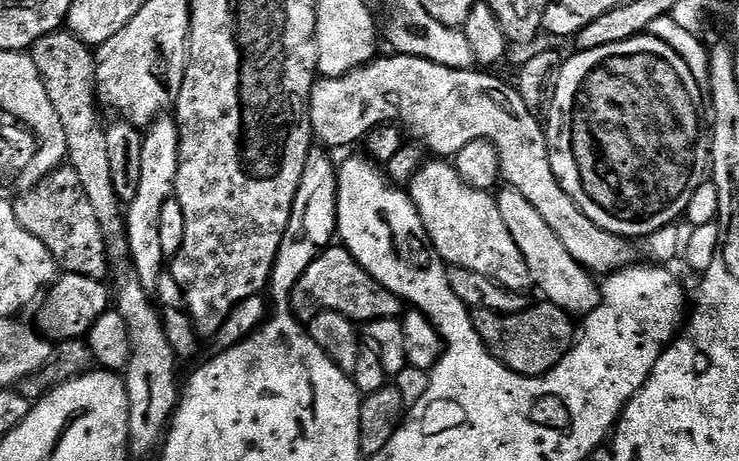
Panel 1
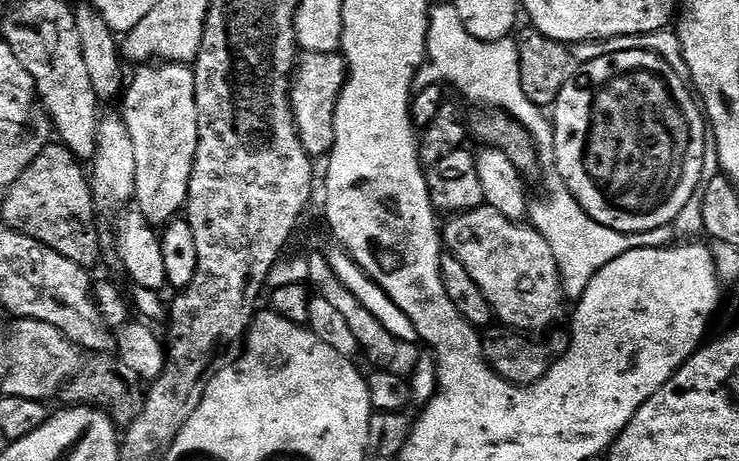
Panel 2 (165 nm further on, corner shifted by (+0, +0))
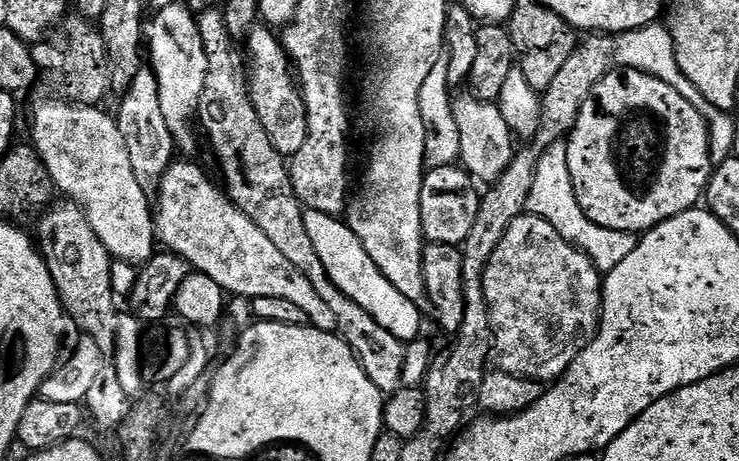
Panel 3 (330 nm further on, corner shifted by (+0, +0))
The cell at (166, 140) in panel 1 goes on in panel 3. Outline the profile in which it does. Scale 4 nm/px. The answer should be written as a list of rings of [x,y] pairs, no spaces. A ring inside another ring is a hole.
[[[173,2],[155,15],[146,28],[146,52],[151,70],[157,76],[163,117],[175,147],[181,153],[192,152],[196,148],[196,136],[192,133],[191,120],[197,119],[206,90],[206,46],[202,42],[200,21],[184,2]]]

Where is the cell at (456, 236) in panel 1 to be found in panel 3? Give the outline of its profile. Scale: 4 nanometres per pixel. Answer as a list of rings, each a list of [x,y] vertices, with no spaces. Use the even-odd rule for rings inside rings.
[[[531,214],[518,217],[510,226],[510,230],[504,235],[502,242],[498,244],[498,250],[494,252],[484,271],[484,293],[488,303],[488,313],[492,319],[491,351],[494,353],[494,364],[496,360],[495,367],[499,371],[505,372],[507,376],[515,376],[516,379],[525,382],[537,382],[536,380],[559,381],[560,377],[568,371],[568,367],[576,363],[576,359],[580,357],[586,345],[595,338],[600,326],[602,315],[602,274],[596,268],[596,264],[585,252],[581,252],[566,238],[562,238],[562,234],[558,234],[558,230],[554,230],[554,226],[550,226],[550,222],[546,222],[542,218]]]

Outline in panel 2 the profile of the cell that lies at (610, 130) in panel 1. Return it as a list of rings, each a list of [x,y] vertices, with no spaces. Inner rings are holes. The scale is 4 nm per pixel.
[[[622,50],[622,54],[606,54],[602,58],[594,58],[589,64],[579,65],[578,71],[569,76],[562,94],[558,94],[554,111],[550,116],[553,126],[556,127],[554,130],[555,175],[559,176],[560,181],[568,187],[570,194],[582,206],[582,210],[586,210],[586,214],[590,214],[590,218],[594,218],[594,222],[598,222],[610,230],[626,233],[649,232],[655,228],[672,224],[682,213],[686,202],[690,202],[694,188],[699,185],[706,141],[706,117],[693,89],[686,83],[685,77],[681,73],[680,77],[676,71],[677,69],[668,61],[660,56],[655,56],[652,52]]]

